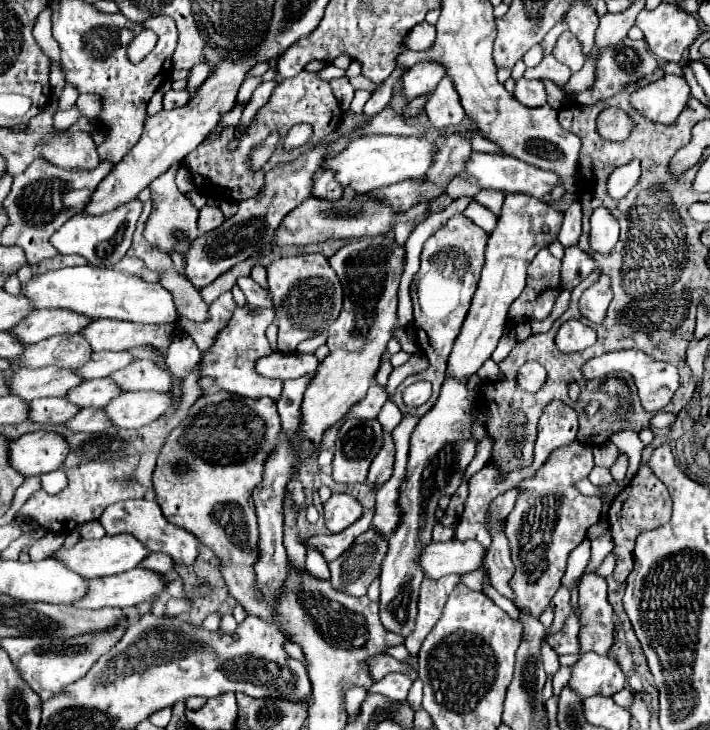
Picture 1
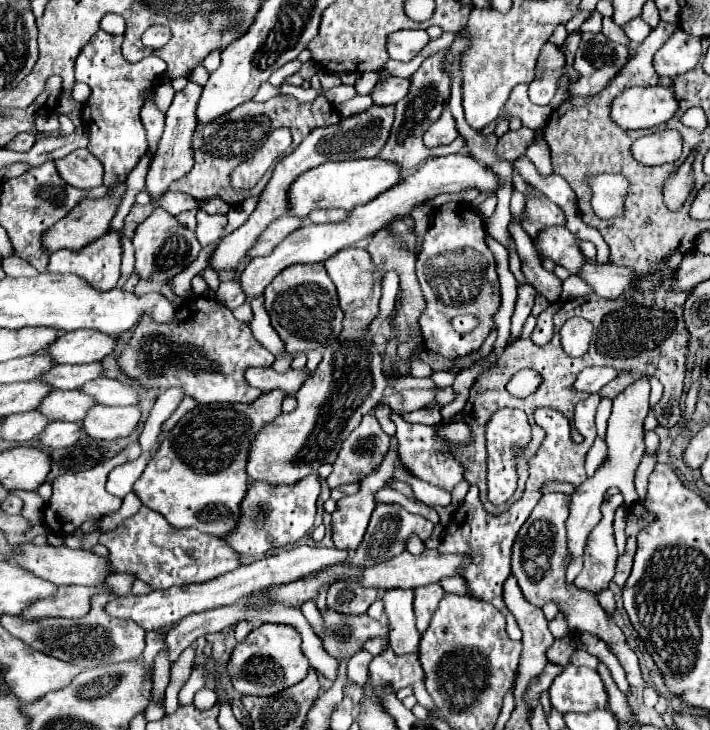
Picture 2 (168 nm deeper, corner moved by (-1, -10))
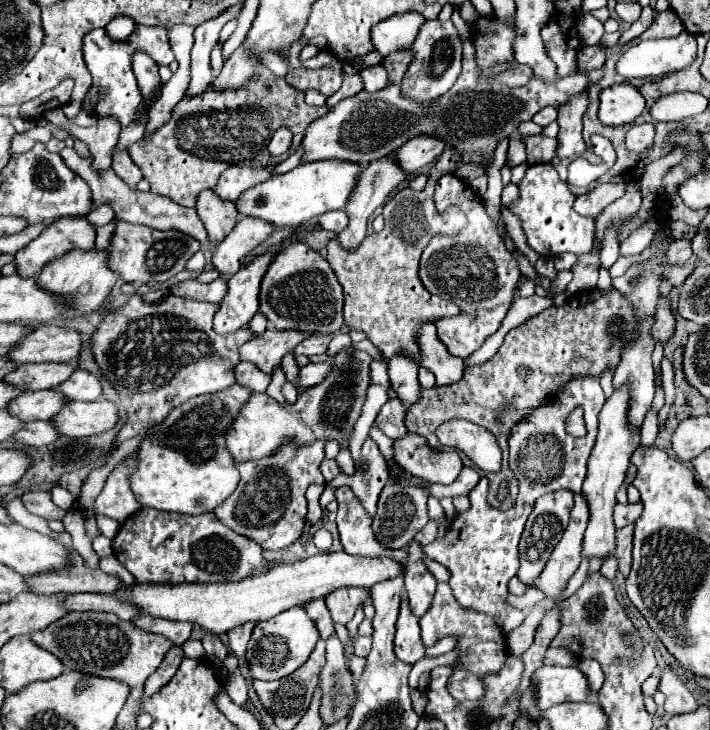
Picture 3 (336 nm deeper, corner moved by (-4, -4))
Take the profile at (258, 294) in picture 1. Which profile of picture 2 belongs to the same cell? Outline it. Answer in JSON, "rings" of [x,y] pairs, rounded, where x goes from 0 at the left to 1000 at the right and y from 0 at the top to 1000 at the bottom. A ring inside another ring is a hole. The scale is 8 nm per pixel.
{"rings":[[[313,386],[310,395],[307,395],[307,400],[304,400],[304,405],[307,405],[307,414],[315,416],[315,419],[321,419],[324,425],[332,425],[346,411],[346,405],[338,397],[335,386]]]}

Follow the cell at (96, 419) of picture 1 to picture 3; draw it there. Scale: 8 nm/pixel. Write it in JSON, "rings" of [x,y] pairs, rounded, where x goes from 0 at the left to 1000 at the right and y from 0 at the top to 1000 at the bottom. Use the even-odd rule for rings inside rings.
{"rings":[[[38,578],[24,597],[18,597],[32,611],[69,611],[83,600],[83,592],[72,578]]]}

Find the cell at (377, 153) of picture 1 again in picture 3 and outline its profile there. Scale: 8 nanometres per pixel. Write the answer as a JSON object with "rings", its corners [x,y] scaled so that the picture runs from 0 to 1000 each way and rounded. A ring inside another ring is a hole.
{"rings":[[[446,219],[421,225],[404,238],[385,241],[376,249],[345,260],[345,268],[339,268],[331,279],[342,296],[362,296],[382,304],[385,310],[418,310],[424,304],[441,301],[461,288],[486,285],[494,274],[506,238],[508,227],[489,219]],[[368,274],[370,279],[365,279]]]}

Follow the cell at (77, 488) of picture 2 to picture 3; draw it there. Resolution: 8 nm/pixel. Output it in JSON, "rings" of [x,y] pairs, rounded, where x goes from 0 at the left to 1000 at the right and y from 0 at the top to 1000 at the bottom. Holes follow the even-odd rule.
{"rings":[[[244,403],[215,416],[207,416],[199,405],[187,405],[168,427],[148,433],[139,444],[139,452],[131,458],[134,493],[170,545],[179,548],[182,575],[168,589],[156,616],[145,619],[125,638],[94,647],[83,655],[83,663],[97,671],[106,685],[114,682],[114,668],[123,652],[134,641],[148,638],[168,608],[207,592],[266,545],[311,537],[334,526],[331,501],[337,499],[337,474],[359,460],[351,447],[320,460],[306,458],[300,452],[300,430],[306,422],[308,416],[277,414]]]}

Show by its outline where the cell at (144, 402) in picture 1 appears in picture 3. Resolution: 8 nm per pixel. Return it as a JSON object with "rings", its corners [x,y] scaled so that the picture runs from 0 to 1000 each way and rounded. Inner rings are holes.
{"rings":[[[154,548],[100,551],[86,570],[75,573],[75,584],[86,597],[120,600],[156,589],[168,578],[168,562]]]}

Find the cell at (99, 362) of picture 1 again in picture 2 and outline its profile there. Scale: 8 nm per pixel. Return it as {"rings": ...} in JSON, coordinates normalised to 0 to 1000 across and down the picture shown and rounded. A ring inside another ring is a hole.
{"rings":[[[115,499],[115,501],[76,501],[59,512],[59,523],[82,534],[104,534],[115,526],[132,521],[144,512],[144,499]]]}

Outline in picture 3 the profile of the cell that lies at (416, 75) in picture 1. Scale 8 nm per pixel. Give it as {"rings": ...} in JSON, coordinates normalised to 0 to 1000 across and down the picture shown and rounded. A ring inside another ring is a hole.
{"rings":[[[537,88],[511,93],[508,96],[508,107],[514,112],[514,123],[517,126],[534,126],[537,121],[548,118],[548,101],[545,101],[545,96]]]}

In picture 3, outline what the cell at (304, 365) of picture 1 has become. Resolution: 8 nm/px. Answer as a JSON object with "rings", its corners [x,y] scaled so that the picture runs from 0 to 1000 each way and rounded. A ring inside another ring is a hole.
{"rings":[[[337,496],[331,504],[334,526],[348,529],[354,537],[373,537],[376,529],[382,526],[382,512],[368,510],[359,499],[351,496]]]}

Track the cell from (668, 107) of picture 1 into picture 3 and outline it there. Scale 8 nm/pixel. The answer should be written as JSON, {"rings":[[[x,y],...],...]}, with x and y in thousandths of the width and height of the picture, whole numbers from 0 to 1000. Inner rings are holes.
{"rings":[[[869,115],[852,121],[844,137],[844,164],[855,173],[889,170],[908,148],[906,129],[889,115]]]}

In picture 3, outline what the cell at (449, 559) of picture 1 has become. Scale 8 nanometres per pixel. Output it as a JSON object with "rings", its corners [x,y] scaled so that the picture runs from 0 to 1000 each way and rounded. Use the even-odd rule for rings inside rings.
{"rings":[[[461,756],[444,759],[413,773],[393,773],[379,778],[370,786],[351,789],[339,797],[314,797],[314,800],[190,800],[185,805],[170,805],[162,811],[165,819],[193,827],[204,841],[238,847],[238,849],[263,849],[280,855],[297,868],[317,868],[325,860],[342,852],[368,852],[401,838],[413,830],[430,830],[438,822],[455,819],[480,803],[514,803],[523,805],[531,797],[542,797],[568,786],[568,773],[554,764],[517,764],[494,762],[489,756]]]}

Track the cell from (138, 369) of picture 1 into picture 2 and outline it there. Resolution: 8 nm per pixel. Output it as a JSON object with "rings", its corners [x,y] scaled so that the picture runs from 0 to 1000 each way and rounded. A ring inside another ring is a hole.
{"rings":[[[146,515],[135,518],[132,523],[121,523],[121,529],[115,529],[113,534],[127,540],[135,548],[135,553],[144,556],[183,556],[194,551],[192,532]]]}

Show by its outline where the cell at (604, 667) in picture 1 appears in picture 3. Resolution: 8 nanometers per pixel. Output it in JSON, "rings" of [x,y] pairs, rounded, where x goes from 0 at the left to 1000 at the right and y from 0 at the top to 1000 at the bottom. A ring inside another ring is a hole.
{"rings":[[[765,912],[751,923],[748,932],[756,934],[762,973],[793,962],[824,962],[832,953],[827,926],[813,912]]]}

